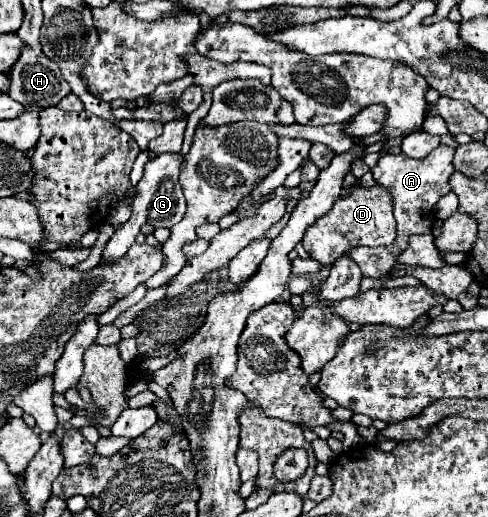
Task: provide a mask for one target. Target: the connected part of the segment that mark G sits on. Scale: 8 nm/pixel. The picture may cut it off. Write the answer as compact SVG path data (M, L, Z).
M162 153L146 163L144 177L136 185L136 197L132 201L132 217L106 243L104 253L102 253L106 261L122 257L130 249L130 245L134 243L134 237L138 235L138 231L144 223L150 223L152 227L168 227L170 229L184 217L186 201L184 201L184 193L178 185L180 165L182 165L182 155L178 155L178 153Z

